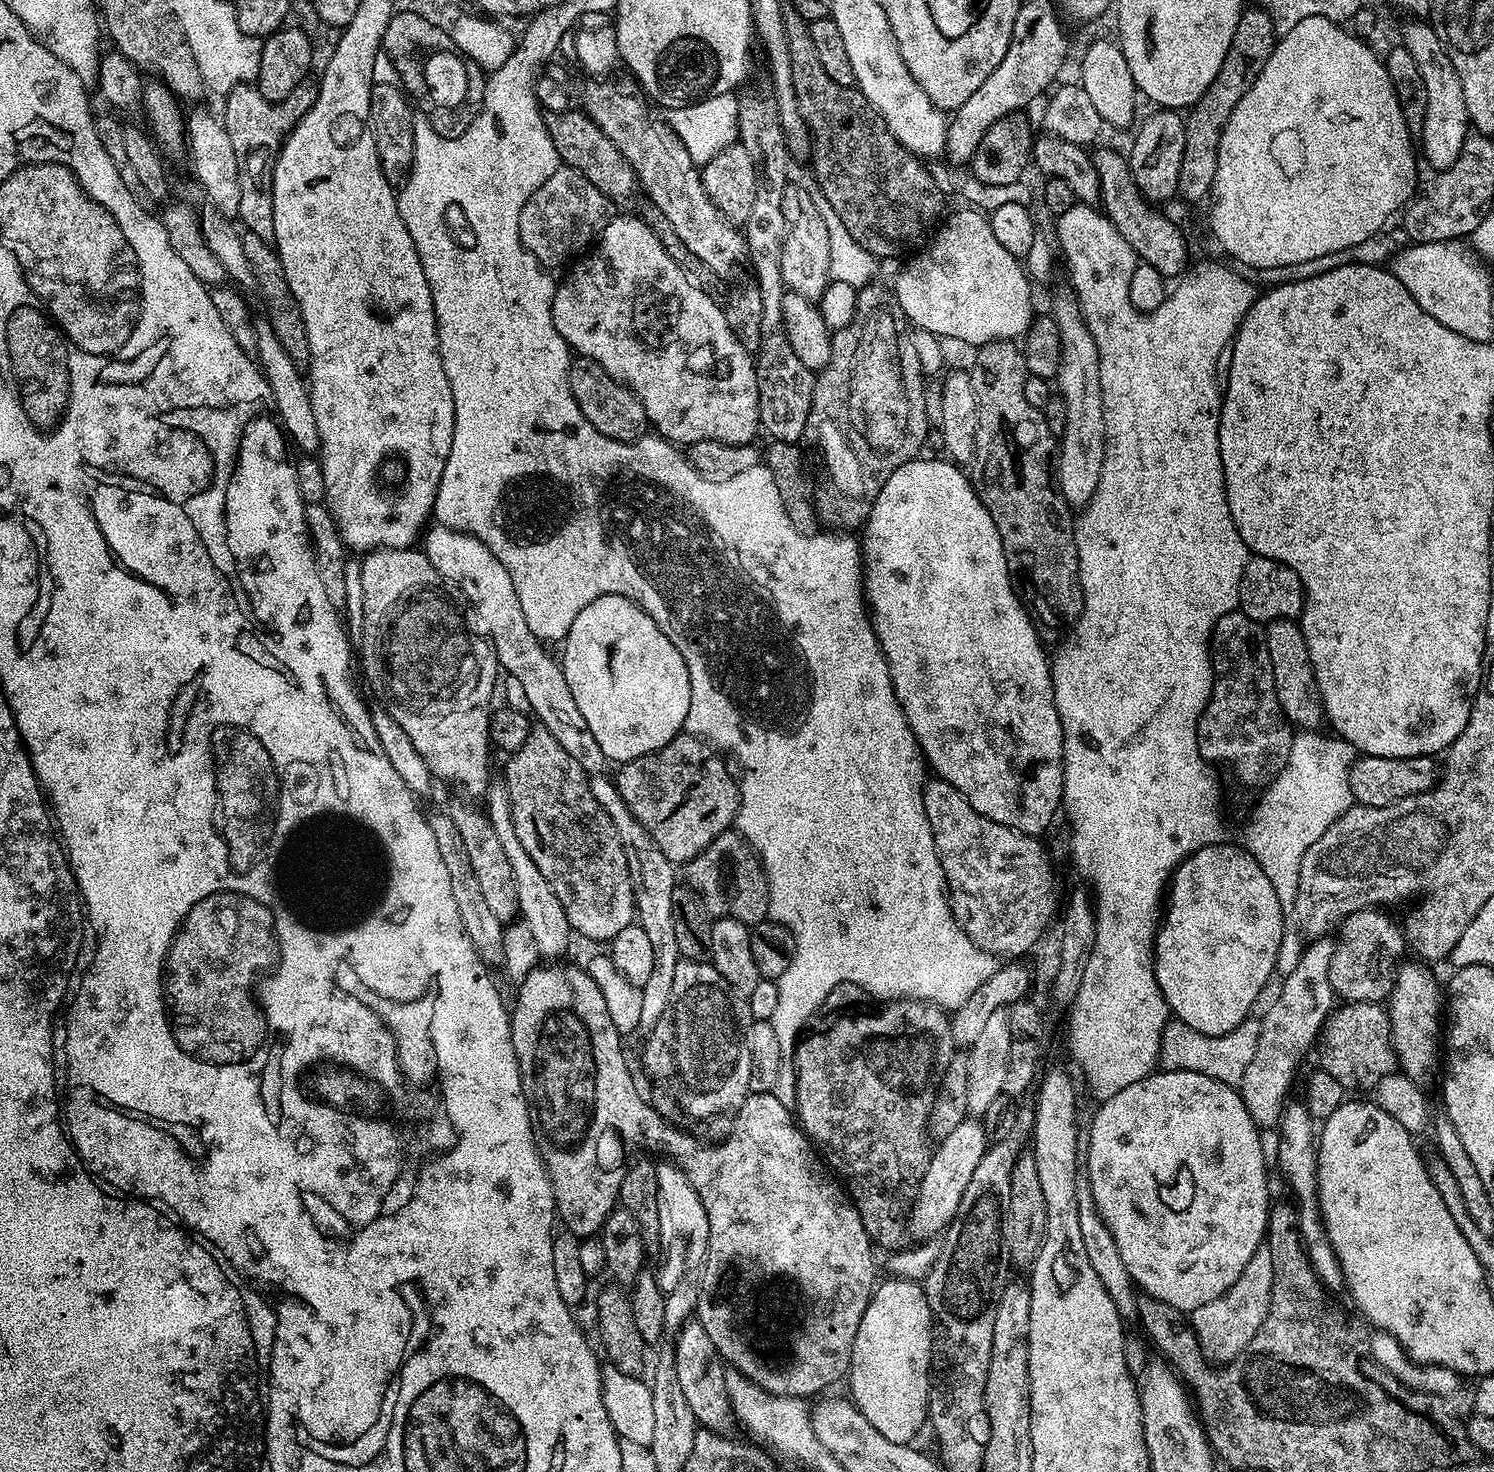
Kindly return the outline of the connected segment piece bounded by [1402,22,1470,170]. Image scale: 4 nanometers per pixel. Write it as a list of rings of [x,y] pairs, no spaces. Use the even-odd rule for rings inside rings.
[[[1431,23],[1406,25],[1402,46],[1408,51],[1410,58],[1414,58],[1414,66],[1418,66],[1418,74],[1426,90],[1422,134],[1418,137],[1418,148],[1422,153],[1423,163],[1425,160],[1428,163],[1427,167],[1432,170],[1454,166],[1454,162],[1460,157],[1464,140],[1470,134],[1466,97],[1462,95],[1462,82],[1446,54],[1444,43],[1438,38]]]

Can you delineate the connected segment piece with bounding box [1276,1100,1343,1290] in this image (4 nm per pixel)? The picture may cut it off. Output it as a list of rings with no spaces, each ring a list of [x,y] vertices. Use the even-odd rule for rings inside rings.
[[[1289,1101],[1285,1105],[1278,1125],[1278,1133],[1280,1132],[1282,1141],[1278,1144],[1276,1160],[1283,1178],[1297,1200],[1295,1200],[1297,1232],[1304,1243],[1305,1252],[1316,1276],[1327,1289],[1341,1289],[1343,1287],[1341,1266],[1333,1252],[1332,1244],[1327,1243],[1324,1224],[1321,1222],[1320,1206],[1317,1202],[1316,1130],[1312,1126],[1314,1120],[1305,1103]]]

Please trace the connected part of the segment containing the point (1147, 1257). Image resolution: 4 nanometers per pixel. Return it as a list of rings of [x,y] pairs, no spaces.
[[[1157,1070],[1151,1076],[1134,1082],[1134,1086],[1126,1086],[1126,1090],[1114,1094],[1114,1098],[1103,1101],[1097,1108],[1100,1109],[1097,1110],[1092,1125],[1088,1130],[1086,1128],[1086,1175],[1094,1194],[1096,1212],[1110,1234],[1114,1234],[1118,1254],[1122,1254],[1122,1262],[1126,1262],[1132,1283],[1147,1295],[1158,1298],[1185,1314],[1191,1314],[1198,1306],[1206,1306],[1206,1302],[1214,1302],[1214,1298],[1226,1294],[1230,1286],[1238,1282],[1242,1270],[1246,1269],[1246,1264],[1260,1245],[1265,1243],[1268,1235],[1268,1164],[1264,1161],[1264,1144],[1260,1141],[1262,1132],[1250,1118],[1250,1112],[1246,1110],[1239,1091],[1233,1085],[1218,1082],[1206,1074]]]

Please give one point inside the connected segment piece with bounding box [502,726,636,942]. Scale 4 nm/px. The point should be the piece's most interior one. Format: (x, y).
(573, 841)

